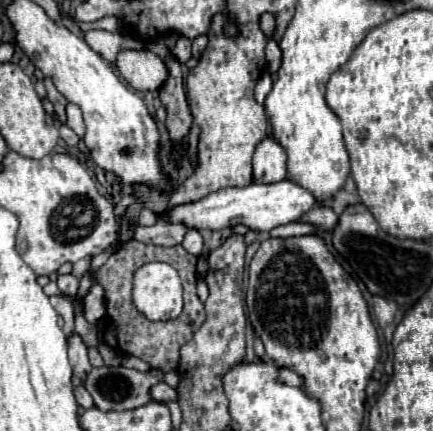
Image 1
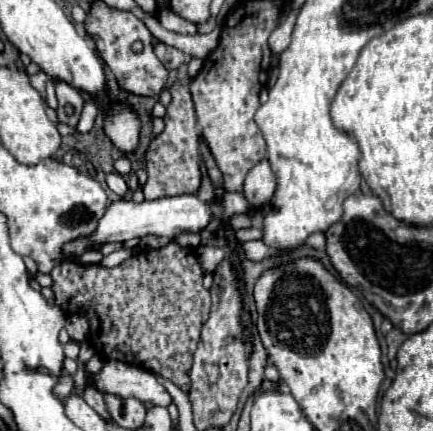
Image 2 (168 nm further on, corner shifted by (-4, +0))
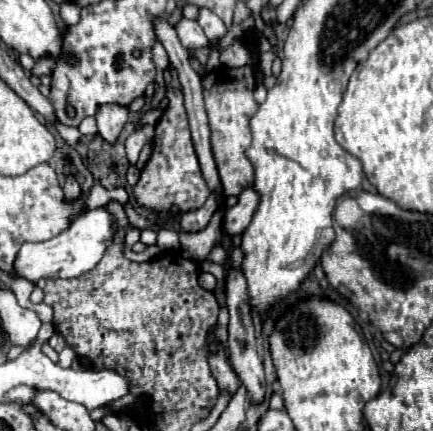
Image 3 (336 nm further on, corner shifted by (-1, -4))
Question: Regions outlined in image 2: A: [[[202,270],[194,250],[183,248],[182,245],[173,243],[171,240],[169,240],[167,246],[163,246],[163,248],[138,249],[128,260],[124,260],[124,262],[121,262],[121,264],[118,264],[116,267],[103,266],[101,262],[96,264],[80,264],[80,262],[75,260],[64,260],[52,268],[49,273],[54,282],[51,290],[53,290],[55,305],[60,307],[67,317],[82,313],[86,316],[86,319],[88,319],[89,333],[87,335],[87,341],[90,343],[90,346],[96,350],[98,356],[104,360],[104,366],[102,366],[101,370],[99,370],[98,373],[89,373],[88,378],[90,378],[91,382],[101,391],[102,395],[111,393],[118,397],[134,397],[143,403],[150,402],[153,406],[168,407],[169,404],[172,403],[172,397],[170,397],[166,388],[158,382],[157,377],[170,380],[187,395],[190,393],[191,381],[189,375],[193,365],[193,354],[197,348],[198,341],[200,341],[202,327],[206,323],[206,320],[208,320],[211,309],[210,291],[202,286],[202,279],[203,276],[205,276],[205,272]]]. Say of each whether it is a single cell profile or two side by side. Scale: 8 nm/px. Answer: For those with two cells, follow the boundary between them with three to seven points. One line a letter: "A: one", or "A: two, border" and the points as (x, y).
A: two, border (104, 361), (113, 359), (125, 361), (151, 371), (156, 377)

